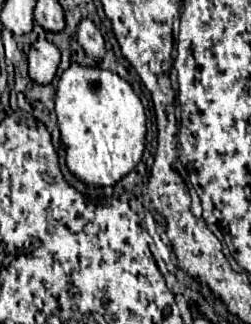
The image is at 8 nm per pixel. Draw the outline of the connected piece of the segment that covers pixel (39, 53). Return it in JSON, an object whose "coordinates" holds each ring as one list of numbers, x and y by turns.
{"coordinates":[[39,39,31,45,27,61,29,61,29,77,39,85,49,85,57,73,61,53,47,39]]}

